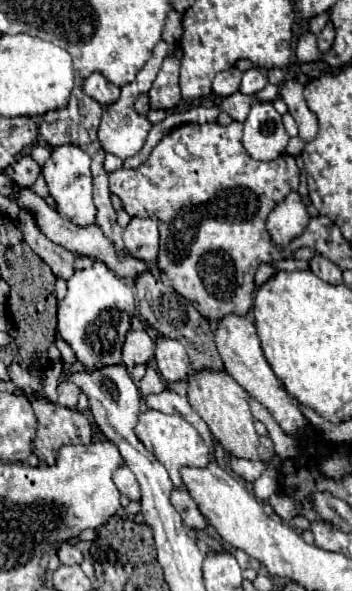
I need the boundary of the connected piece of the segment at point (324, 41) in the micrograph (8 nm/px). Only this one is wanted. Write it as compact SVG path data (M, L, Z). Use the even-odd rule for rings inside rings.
M328 20L328 24L324 26L324 30L318 34L318 48L320 48L320 52L328 52L330 46L332 46L332 42L334 42L334 26Z

